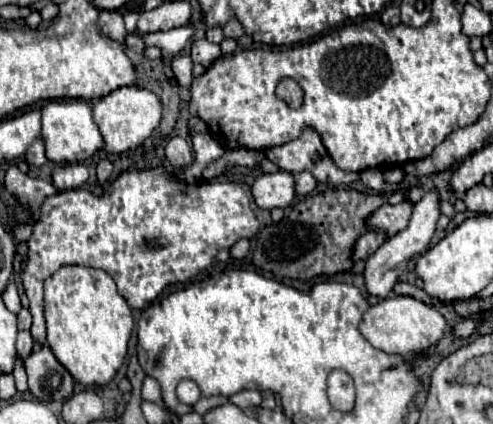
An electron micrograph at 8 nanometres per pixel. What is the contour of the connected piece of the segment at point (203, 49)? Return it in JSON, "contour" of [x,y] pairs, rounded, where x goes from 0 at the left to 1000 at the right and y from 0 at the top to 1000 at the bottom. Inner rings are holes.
{"contour":[[[416,90],[391,99],[391,113],[387,113],[387,142],[391,142],[391,146],[412,151],[412,156],[420,160],[420,156],[428,156],[444,132],[448,132],[448,108],[444,108],[444,104],[432,104],[432,99],[416,94]]]}

